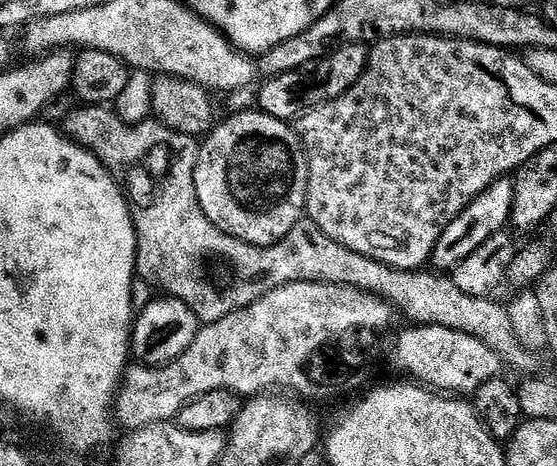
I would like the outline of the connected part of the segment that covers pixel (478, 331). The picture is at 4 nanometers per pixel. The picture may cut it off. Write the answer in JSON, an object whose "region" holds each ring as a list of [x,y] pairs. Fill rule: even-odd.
{"region":[[[78,106],[75,112],[66,116],[65,135],[75,144],[87,148],[100,163],[110,171],[110,175],[124,189],[124,195],[134,217],[134,232],[138,236],[138,258],[136,272],[139,277],[151,280],[162,288],[167,288],[171,297],[185,302],[203,325],[214,324],[220,318],[232,314],[237,308],[247,308],[273,288],[291,284],[297,280],[323,280],[326,284],[347,284],[356,286],[363,292],[375,292],[395,309],[402,308],[407,321],[415,325],[439,324],[452,330],[460,330],[485,342],[489,348],[503,350],[515,343],[510,313],[497,304],[497,299],[484,296],[469,296],[456,286],[449,276],[433,276],[427,270],[403,270],[382,264],[379,260],[368,258],[351,248],[337,244],[328,238],[309,218],[298,221],[285,238],[271,248],[257,248],[245,244],[235,236],[222,232],[204,214],[196,198],[196,162],[198,161],[199,141],[193,136],[183,136],[174,132],[161,122],[145,124],[125,124],[118,113],[106,106]]]}

